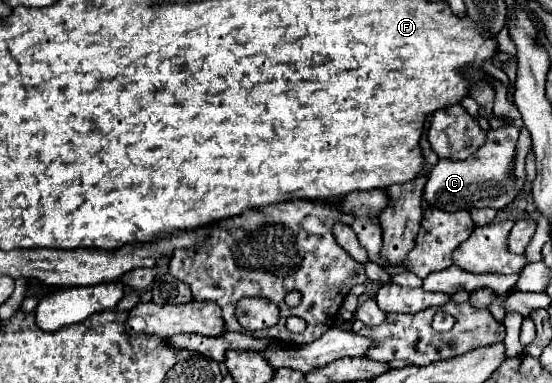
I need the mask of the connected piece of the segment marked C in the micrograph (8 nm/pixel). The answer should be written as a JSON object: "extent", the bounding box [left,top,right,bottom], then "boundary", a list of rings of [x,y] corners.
{"extent":[423,115,519,211],"boundary":[[[479,115],[476,120],[479,126],[487,131],[485,145],[479,147],[465,161],[439,159],[423,189],[423,201],[427,207],[435,207],[443,211],[461,211],[461,209],[475,209],[475,207],[503,209],[515,199],[517,195],[515,183],[507,181],[507,173],[513,163],[519,129],[515,125],[503,125],[499,129],[491,129],[485,118]]]}

